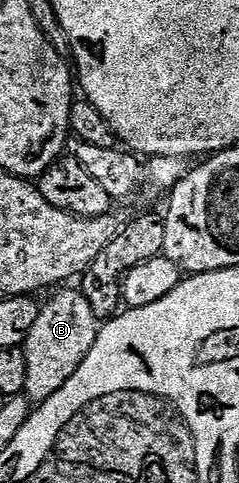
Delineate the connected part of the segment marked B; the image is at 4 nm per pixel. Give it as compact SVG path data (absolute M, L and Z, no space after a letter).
M58 290L53 300L49 304L42 306L35 317L35 325L31 325L29 336L25 338L23 344L25 356L27 357L27 385L24 394L28 396L34 404L40 405L45 400L50 399L79 369L79 365L87 357L91 345L95 345L99 321L95 313L91 313L91 305L87 305L87 297L81 295L80 290L73 291Z

